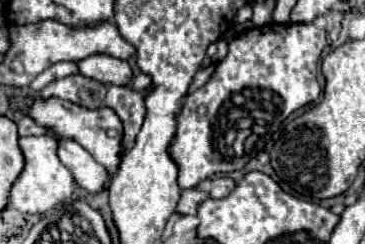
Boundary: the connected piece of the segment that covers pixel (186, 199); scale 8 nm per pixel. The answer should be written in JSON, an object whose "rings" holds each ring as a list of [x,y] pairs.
{"rings":[[[187,189],[181,193],[181,199],[179,199],[179,205],[175,209],[175,213],[179,215],[195,215],[197,213],[197,205],[201,201],[205,201],[209,195],[203,193],[203,191],[197,191],[197,189]]]}

